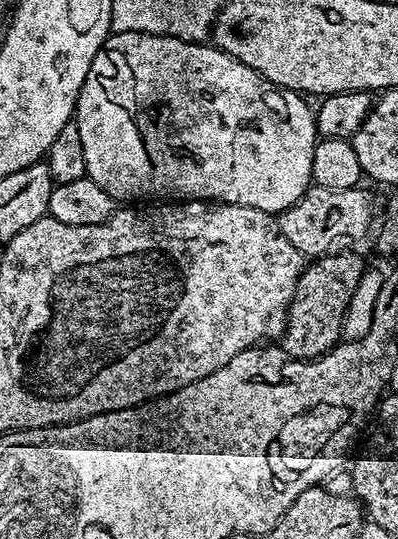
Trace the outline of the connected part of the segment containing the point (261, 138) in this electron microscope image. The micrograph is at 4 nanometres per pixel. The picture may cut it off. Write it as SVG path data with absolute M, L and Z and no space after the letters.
M117 32L107 37L93 58L93 66L89 66L89 74L81 86L79 100L75 104L73 123L77 130L81 130L81 146L85 146L87 176L117 202L147 202L150 201L147 200L150 196L159 196L155 198L170 198L175 202L202 200L216 204L240 204L246 208L278 214L293 206L293 202L305 195L313 184L311 171L317 133L315 113L312 105L309 106L306 102L308 103L300 93L291 92L288 88L279 88L261 74L257 74L257 70L245 66L245 62L225 54L210 43L181 40L178 36Z

